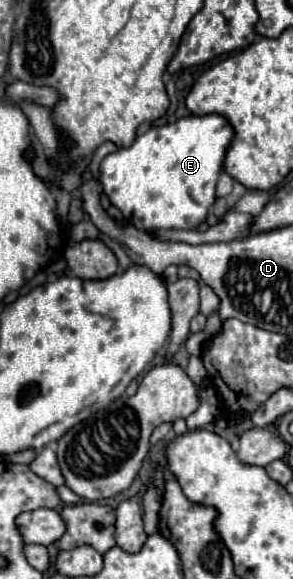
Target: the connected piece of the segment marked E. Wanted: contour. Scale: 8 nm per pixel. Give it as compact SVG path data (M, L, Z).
M189 115L173 125L151 127L131 147L103 159L99 183L109 201L141 231L197 229L215 201L215 183L231 139L233 129L221 115Z

